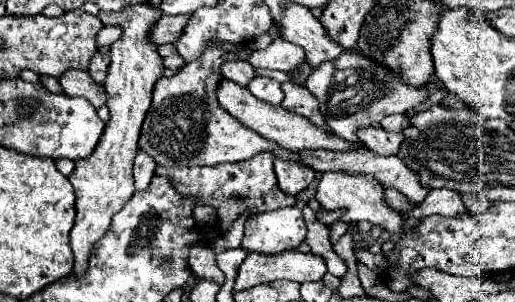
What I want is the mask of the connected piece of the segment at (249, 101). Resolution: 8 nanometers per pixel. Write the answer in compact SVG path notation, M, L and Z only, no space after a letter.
M229 79L221 81L219 89L217 89L217 99L219 99L219 105L223 109L227 109L239 123L243 123L245 127L253 129L255 133L259 133L261 137L267 137L275 143L279 143L281 147L285 149L291 149L295 153L299 151L305 151L305 149L325 149L325 151L357 151L359 147L365 147L361 141L357 143L351 143L351 141L345 141L321 127L313 127L311 121L305 121L305 117L293 113L293 111L287 111L283 107L275 107L275 105L269 105L257 97L253 97L249 93L247 87L241 87Z

